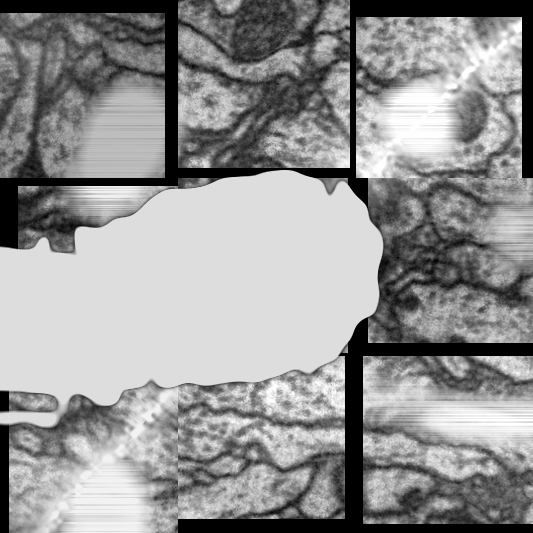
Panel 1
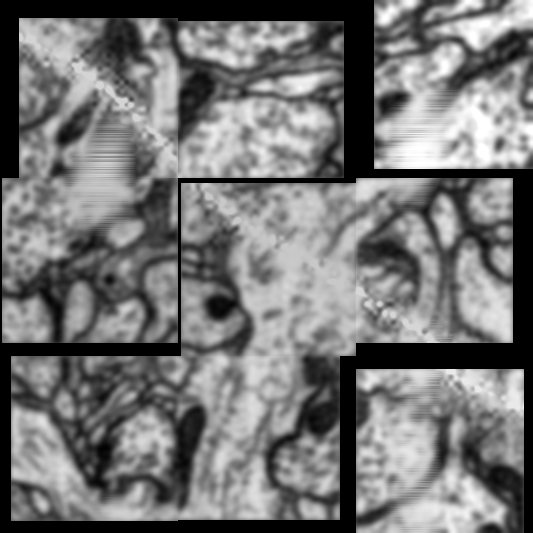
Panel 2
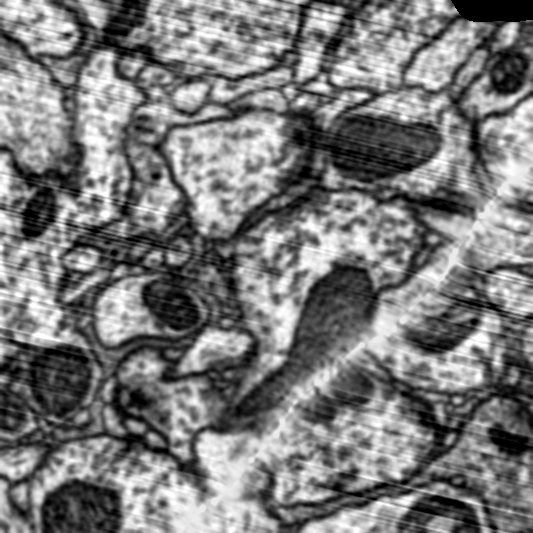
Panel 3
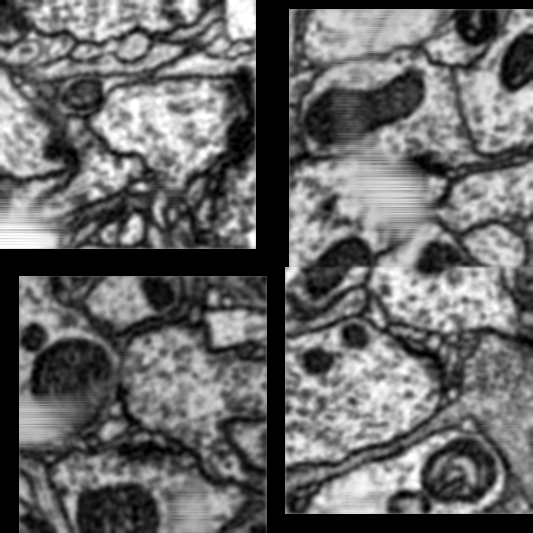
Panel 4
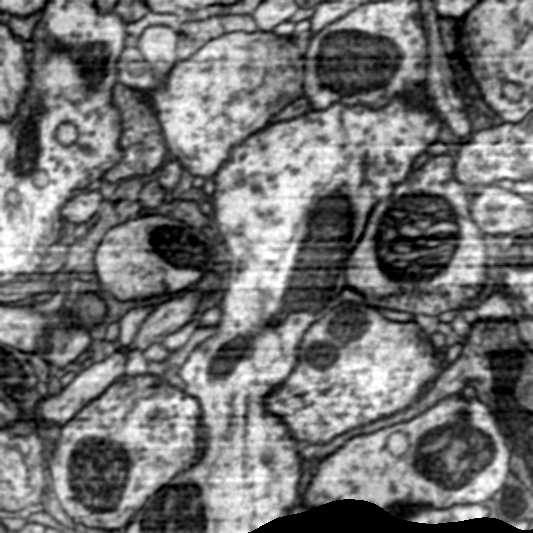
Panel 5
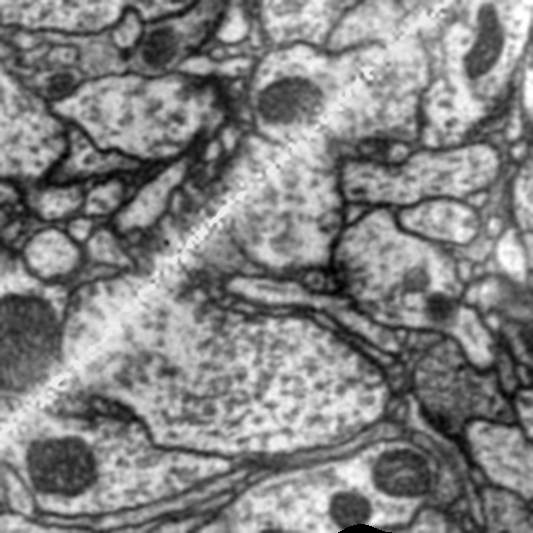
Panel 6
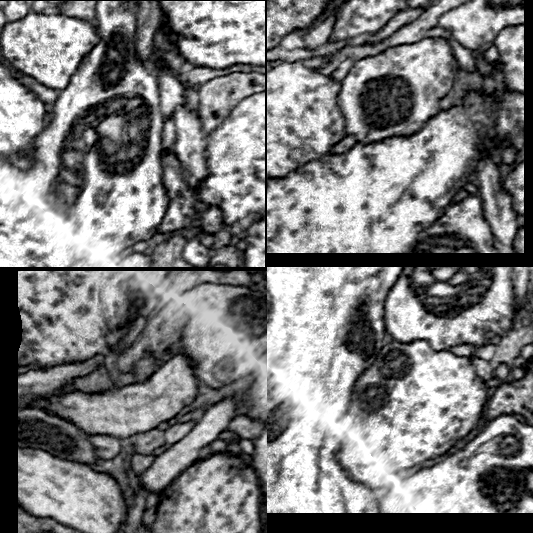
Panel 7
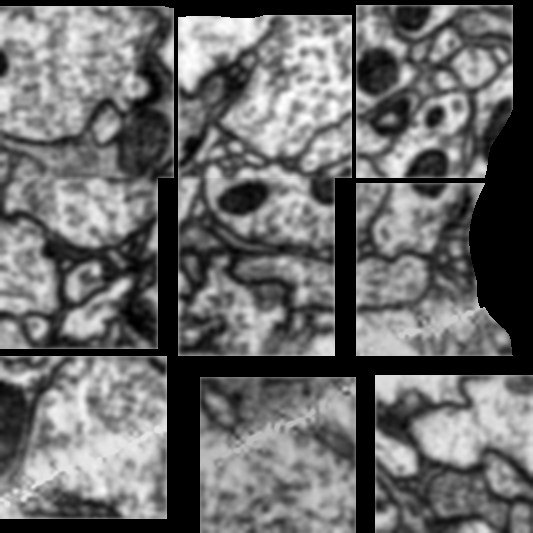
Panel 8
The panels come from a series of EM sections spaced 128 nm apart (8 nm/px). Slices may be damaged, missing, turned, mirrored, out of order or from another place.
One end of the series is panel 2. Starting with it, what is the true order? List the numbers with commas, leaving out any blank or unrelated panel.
2, 7, 5, 3, 4, 6, 8, 1

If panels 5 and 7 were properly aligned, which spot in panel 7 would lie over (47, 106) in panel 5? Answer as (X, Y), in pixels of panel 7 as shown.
(81, 173)

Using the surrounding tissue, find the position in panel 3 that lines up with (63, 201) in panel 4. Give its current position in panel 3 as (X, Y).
(100, 226)

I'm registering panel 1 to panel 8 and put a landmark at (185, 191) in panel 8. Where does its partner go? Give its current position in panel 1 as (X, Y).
(309, 88)

